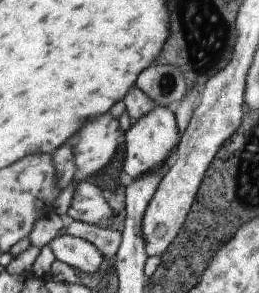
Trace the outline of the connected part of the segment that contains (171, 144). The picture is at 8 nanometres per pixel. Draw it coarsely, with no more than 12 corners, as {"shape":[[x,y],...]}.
{"shape":[[155,105],[131,124],[123,169],[134,181],[173,156],[175,111]]}

